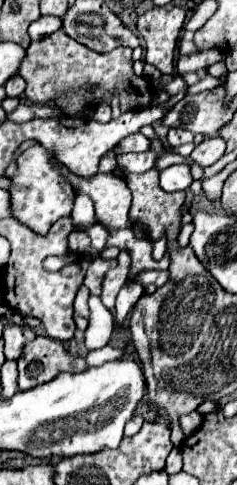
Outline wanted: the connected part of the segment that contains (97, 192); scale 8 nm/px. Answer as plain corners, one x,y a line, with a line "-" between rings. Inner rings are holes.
66,166
62,168
70,178
72,186
76,188
76,192
88,194
94,200
96,216
102,224
108,224
112,228
128,228
132,224
128,218
132,196
124,178
110,172
110,174
98,174
92,180
84,180
72,176

